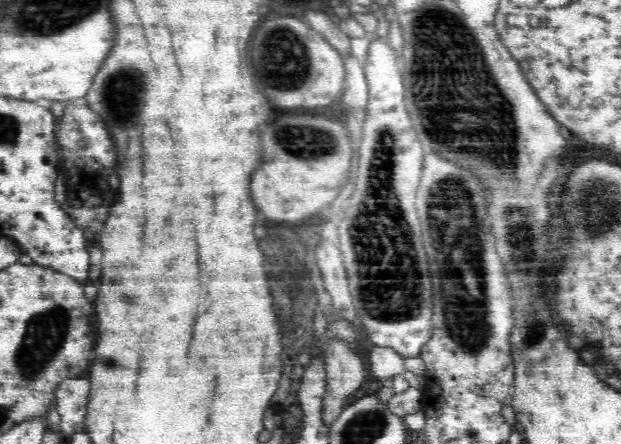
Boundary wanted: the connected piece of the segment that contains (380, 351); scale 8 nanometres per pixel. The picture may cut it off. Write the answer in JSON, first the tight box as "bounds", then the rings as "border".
{"bounds":[367,346,405,385],"border":[[[374,346],[368,356],[367,372],[371,372],[376,382],[382,385],[391,384],[394,376],[403,375],[405,358],[394,352],[394,349]]]}

